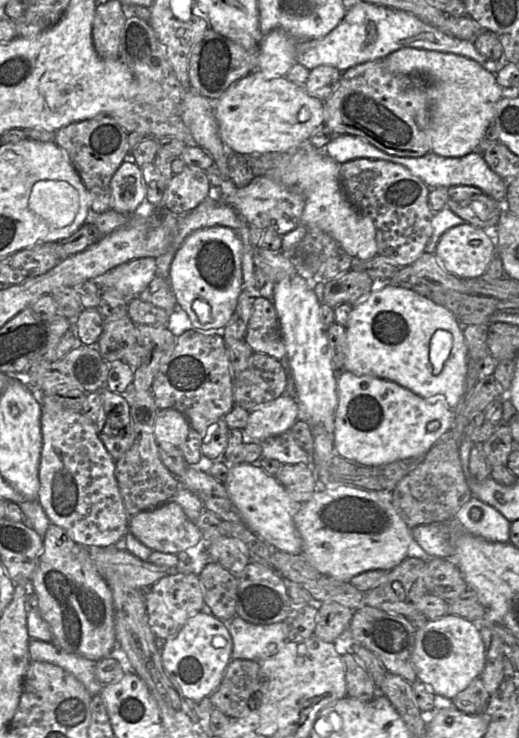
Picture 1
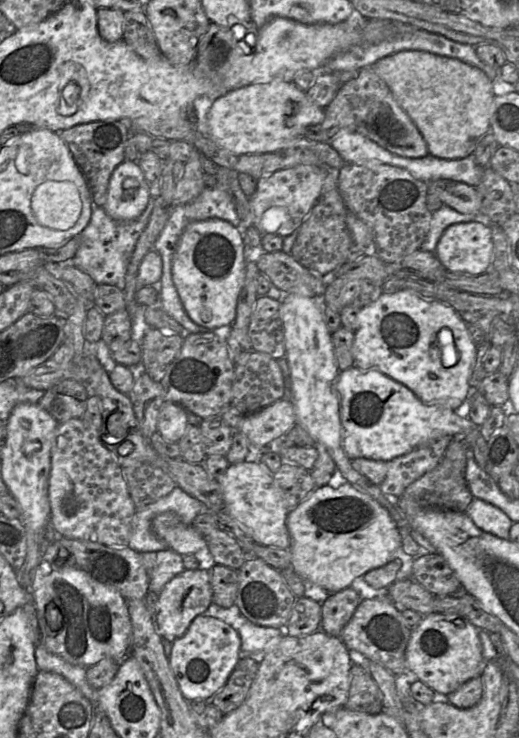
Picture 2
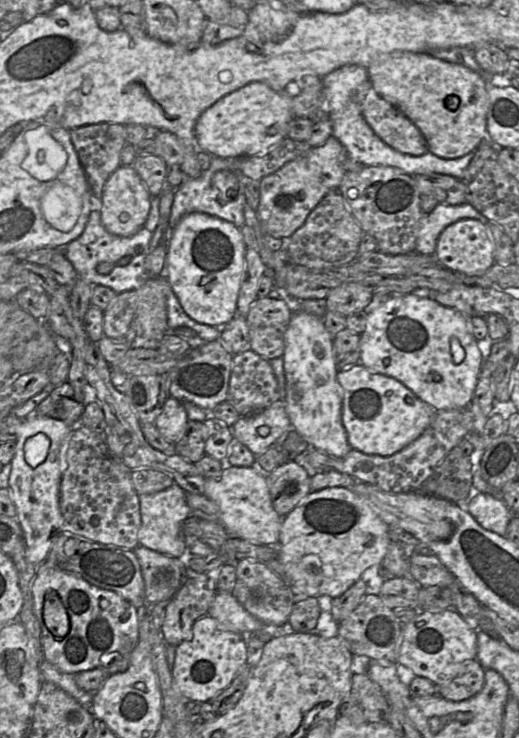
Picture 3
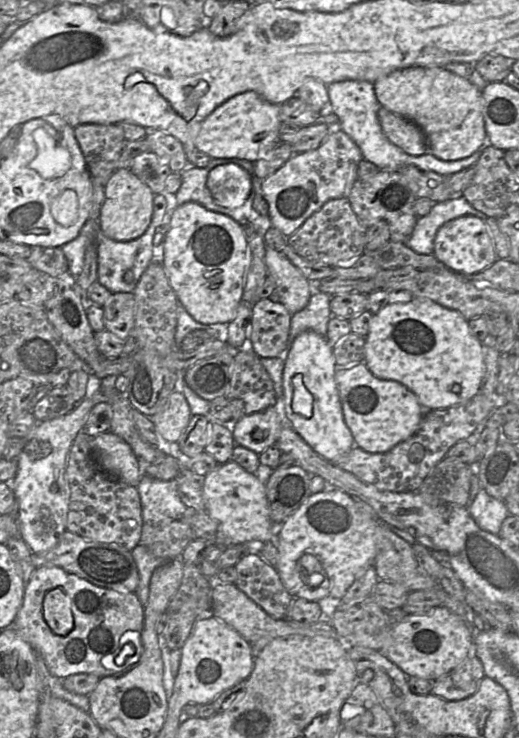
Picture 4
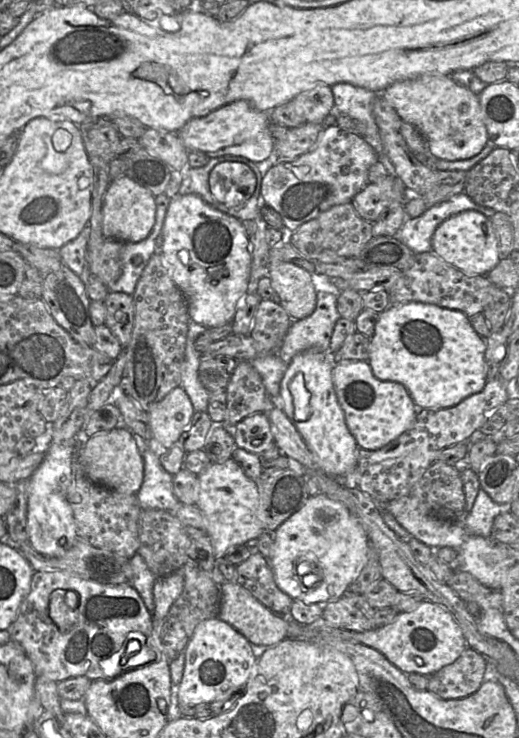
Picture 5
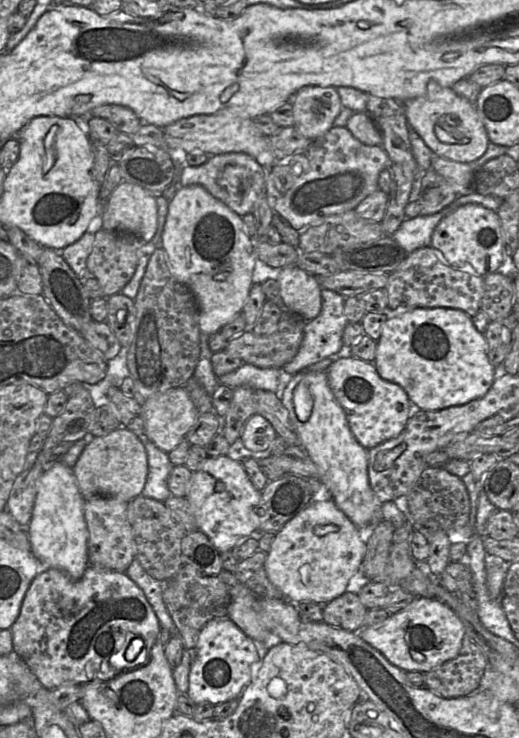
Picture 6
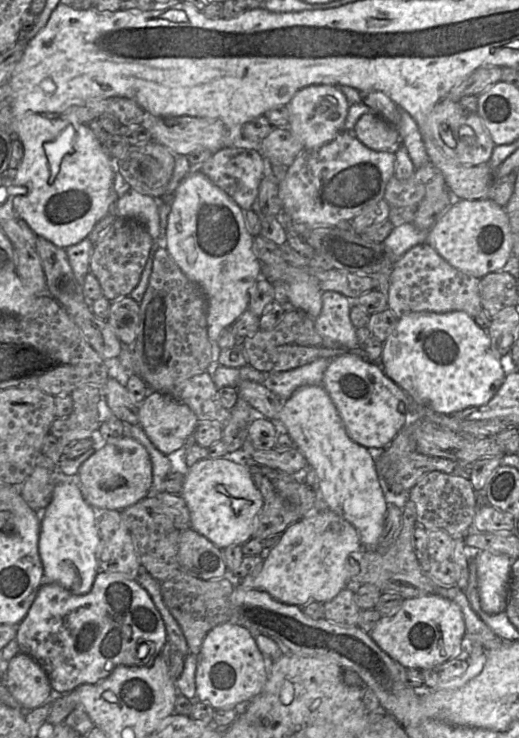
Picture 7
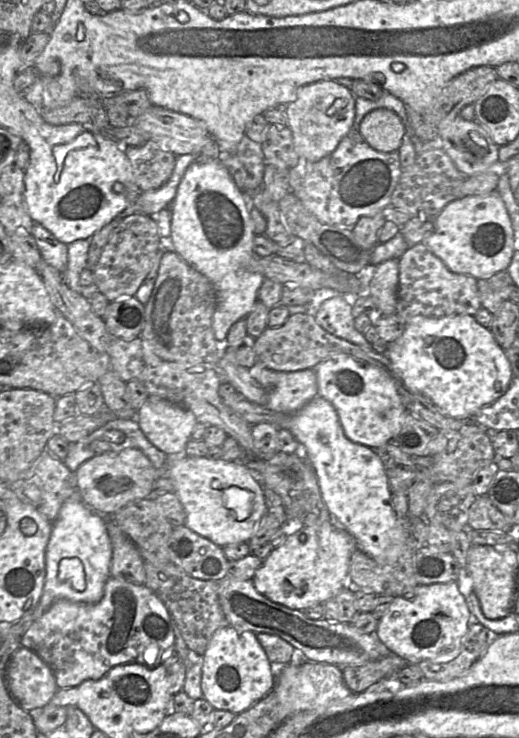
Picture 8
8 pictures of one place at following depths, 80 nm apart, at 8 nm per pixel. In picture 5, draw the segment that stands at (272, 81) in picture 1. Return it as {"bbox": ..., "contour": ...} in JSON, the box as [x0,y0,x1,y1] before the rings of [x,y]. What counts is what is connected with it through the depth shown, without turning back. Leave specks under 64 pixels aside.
{"bbox":[176,100,275,163],"contour":[[[237,100],[210,112],[206,116],[189,120],[176,134],[188,151],[201,151],[209,157],[225,155],[242,156],[248,160],[261,163],[273,155],[275,139],[269,132],[269,112],[256,110],[246,100]]]}

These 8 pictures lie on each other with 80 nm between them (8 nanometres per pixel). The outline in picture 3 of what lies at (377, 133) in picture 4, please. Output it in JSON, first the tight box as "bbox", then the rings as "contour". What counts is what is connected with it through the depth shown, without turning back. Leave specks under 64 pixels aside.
{"bbox":[322,64,475,179],"contour":[[[357,64],[341,66],[322,77],[324,112],[326,112],[332,122],[332,135],[341,142],[345,148],[346,155],[365,166],[394,167],[411,176],[439,173],[463,179],[465,170],[473,159],[475,151],[454,159],[440,158],[428,151],[423,155],[414,156],[393,149],[375,134],[364,119],[359,103],[356,102],[357,89],[368,80],[367,69]]]}

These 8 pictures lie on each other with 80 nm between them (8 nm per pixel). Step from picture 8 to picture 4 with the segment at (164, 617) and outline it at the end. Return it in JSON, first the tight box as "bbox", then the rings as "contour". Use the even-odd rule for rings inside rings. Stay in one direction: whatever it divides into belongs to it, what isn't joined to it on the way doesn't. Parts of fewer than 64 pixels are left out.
{"bbox":[12,566,144,679],"contour":[[[43,566],[36,568],[26,583],[23,601],[13,621],[12,628],[45,661],[51,675],[64,679],[74,674],[86,673],[95,674],[102,678],[123,674],[136,664],[134,656],[129,661],[123,661],[123,656],[115,650],[120,647],[120,639],[124,633],[141,632],[143,624],[144,606],[134,592],[120,593],[112,589],[98,587],[60,567]],[[54,588],[62,589],[71,602],[74,627],[66,636],[54,634],[44,620],[43,600],[46,593]]]}

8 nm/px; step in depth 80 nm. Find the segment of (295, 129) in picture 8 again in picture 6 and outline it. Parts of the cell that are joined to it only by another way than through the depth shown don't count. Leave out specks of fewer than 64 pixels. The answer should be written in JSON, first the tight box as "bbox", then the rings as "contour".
{"bbox":[291,87,343,140],"contour":[[[303,87],[294,94],[291,103],[294,127],[310,140],[332,128],[343,107],[335,87]]]}

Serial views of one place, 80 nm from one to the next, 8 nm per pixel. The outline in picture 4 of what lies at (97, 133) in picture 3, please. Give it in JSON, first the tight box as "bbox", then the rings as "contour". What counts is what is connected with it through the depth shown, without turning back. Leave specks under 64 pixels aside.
{"bbox":[74,124,126,187],"contour":[[[81,124],[74,128],[74,135],[93,185],[105,187],[126,142],[122,128],[118,124]]]}

